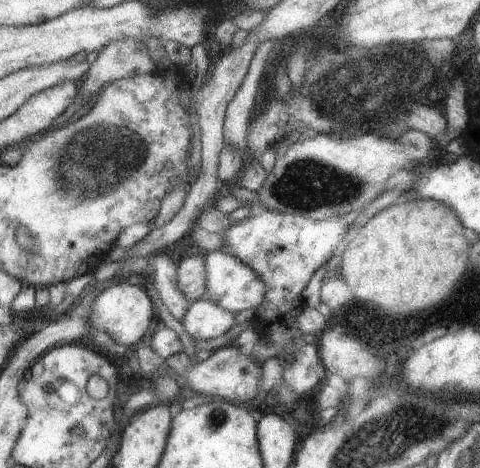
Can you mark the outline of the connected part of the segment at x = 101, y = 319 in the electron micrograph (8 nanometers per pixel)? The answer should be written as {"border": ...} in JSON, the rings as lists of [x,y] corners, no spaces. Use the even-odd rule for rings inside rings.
{"border":[[[120,281],[97,298],[92,309],[91,323],[94,328],[112,336],[116,342],[134,350],[140,343],[140,338],[146,336],[154,317],[157,316],[154,305],[155,302],[152,302],[143,284],[132,285],[128,281]]]}

